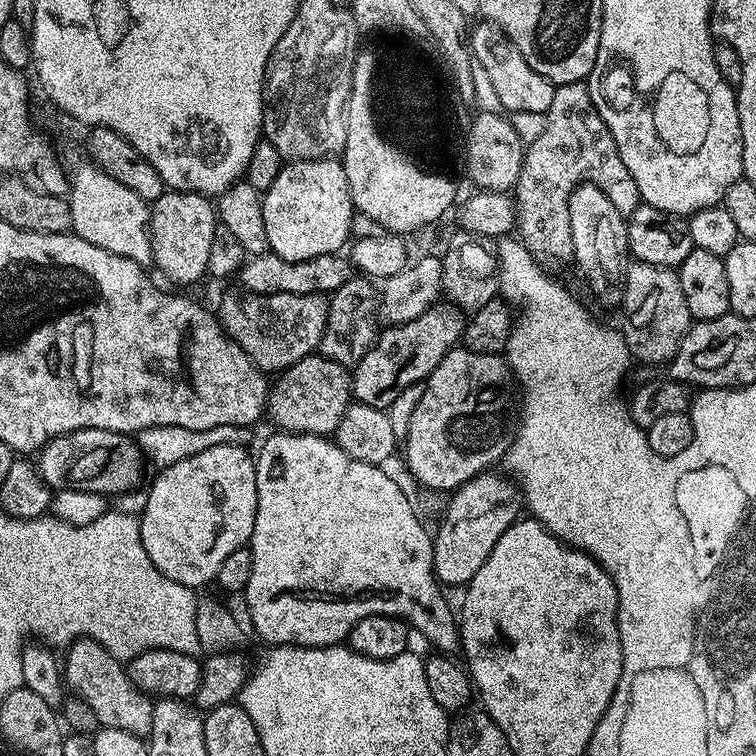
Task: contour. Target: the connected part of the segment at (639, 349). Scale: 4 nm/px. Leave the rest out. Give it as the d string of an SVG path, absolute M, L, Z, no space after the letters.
M629 263L624 281L624 325L622 331L629 353L644 364L667 365L678 354L682 338L694 321L682 294L682 282L675 268Z

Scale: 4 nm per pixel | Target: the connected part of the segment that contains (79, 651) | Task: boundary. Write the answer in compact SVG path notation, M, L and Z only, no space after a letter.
M93 640L90 644L76 644L76 652L70 652L72 653L72 664L63 661L63 675L66 676L72 672L72 682L68 688L76 684L75 688L71 690L73 693L80 688L75 695L90 711L94 712L100 726L126 730L141 738L151 737L153 697L136 688L128 676L125 665L105 649L100 652L103 646L100 645L99 648L96 648L97 644L99 644L97 640Z

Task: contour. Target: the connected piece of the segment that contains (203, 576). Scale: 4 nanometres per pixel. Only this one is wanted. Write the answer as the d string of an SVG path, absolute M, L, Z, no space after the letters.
M235 443L211 446L200 454L159 469L152 489L147 489L148 501L139 515L142 546L150 562L154 562L166 578L193 590L200 590L203 584L211 585L218 574L218 566L252 538L256 517L256 462L253 453Z

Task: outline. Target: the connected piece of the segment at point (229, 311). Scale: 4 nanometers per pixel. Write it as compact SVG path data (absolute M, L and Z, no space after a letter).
M243 294L228 296L220 304L218 319L229 338L248 353L265 374L279 374L319 349L328 317L328 300L320 294Z

